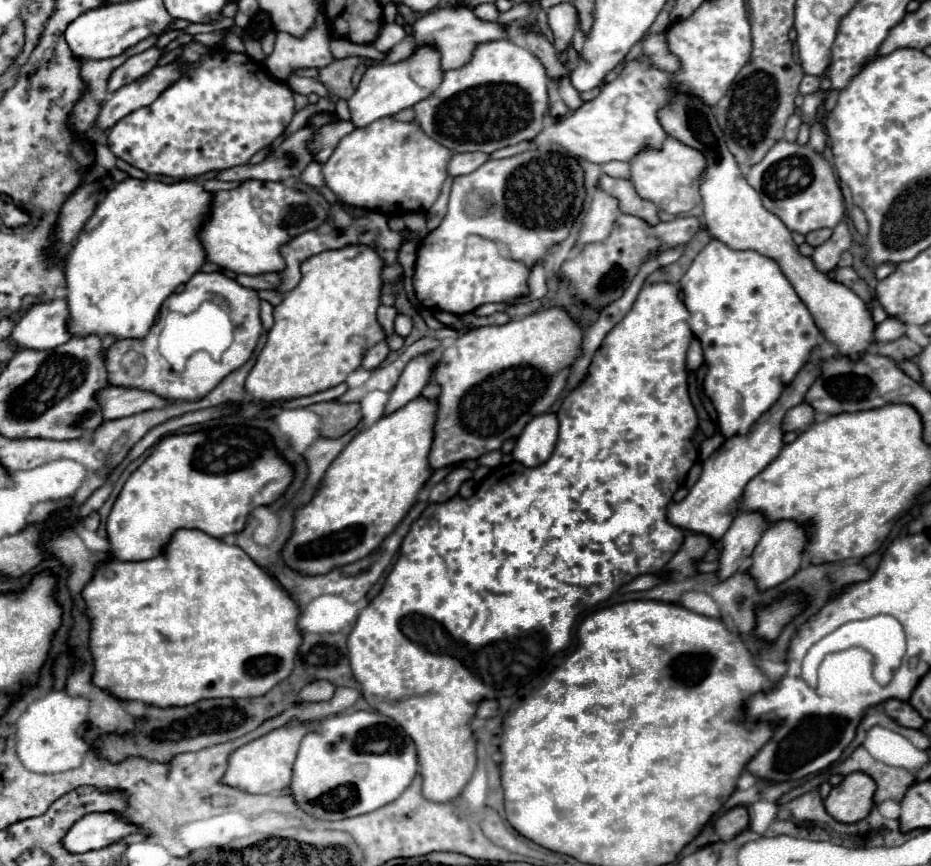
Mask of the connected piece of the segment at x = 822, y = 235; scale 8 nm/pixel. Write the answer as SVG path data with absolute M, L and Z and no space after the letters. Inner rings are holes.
M820 228L820 230L814 230L814 232L808 232L806 234L806 242L810 244L810 246L820 246L820 244L824 244L828 238L832 236L832 230L830 228Z

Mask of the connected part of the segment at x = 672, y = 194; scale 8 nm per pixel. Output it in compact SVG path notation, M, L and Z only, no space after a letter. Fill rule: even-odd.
M666 138L662 148L642 148L636 154L636 160L630 162L630 182L640 198L654 202L660 210L668 214L684 214L700 204L698 176L704 166L706 160L700 150L680 144L676 138Z

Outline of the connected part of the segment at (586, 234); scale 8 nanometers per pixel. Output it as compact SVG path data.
M596 190L590 208L584 214L582 228L576 238L576 246L586 246L606 240L618 214L620 214L618 200L602 190Z

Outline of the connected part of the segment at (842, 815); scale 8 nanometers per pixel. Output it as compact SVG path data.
M854 772L852 776L844 776L844 780L834 786L824 800L826 812L844 824L854 824L864 820L872 806L872 792L876 790L876 784L872 784L870 776L864 776L862 772Z

